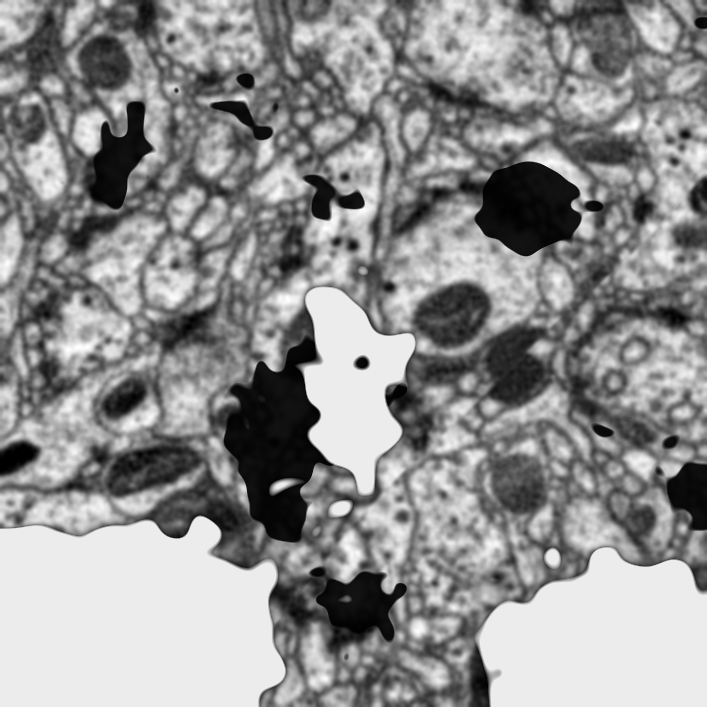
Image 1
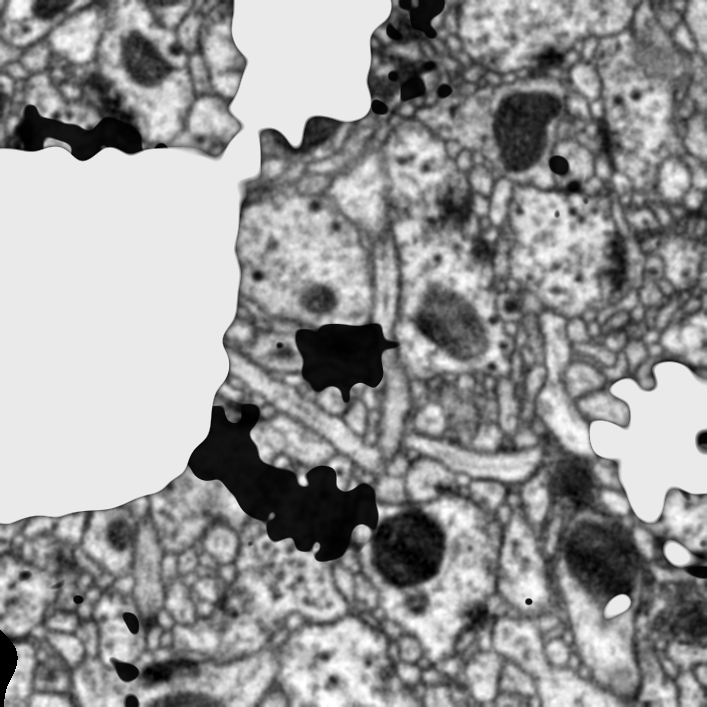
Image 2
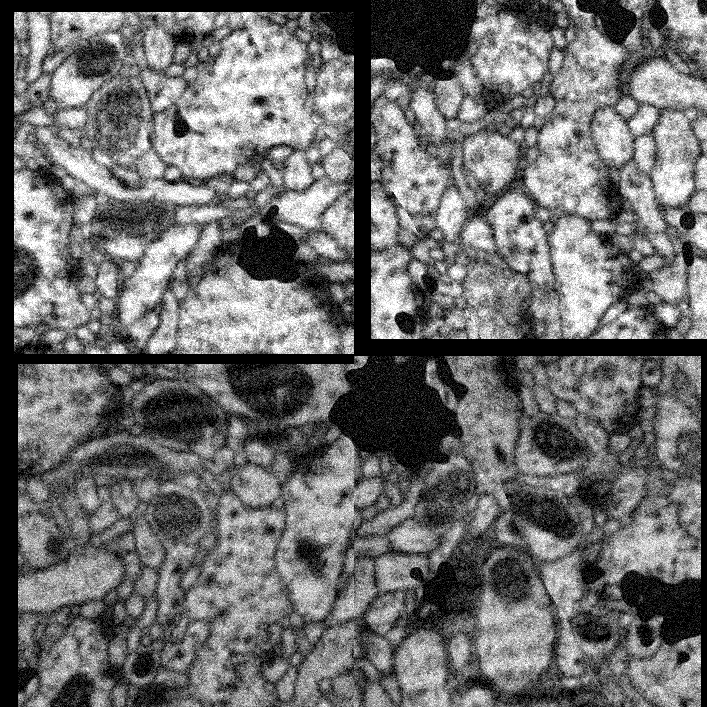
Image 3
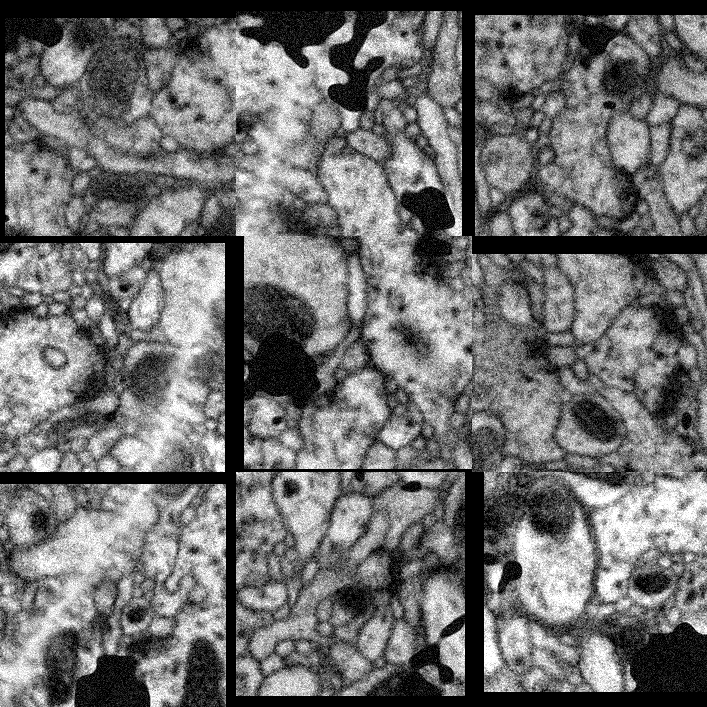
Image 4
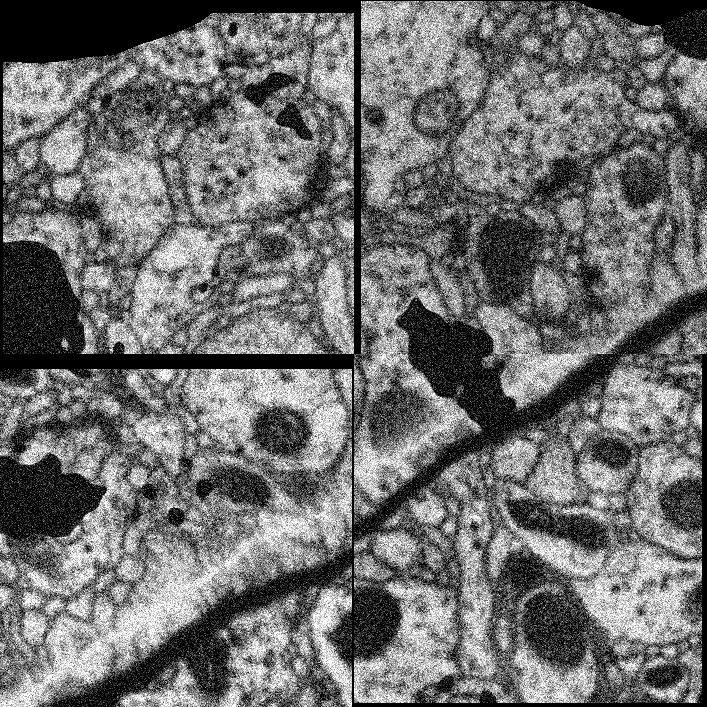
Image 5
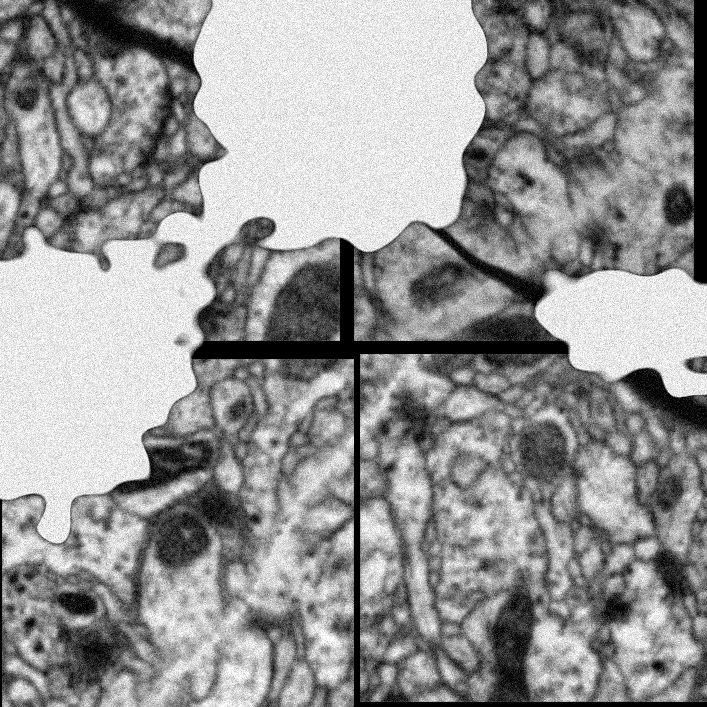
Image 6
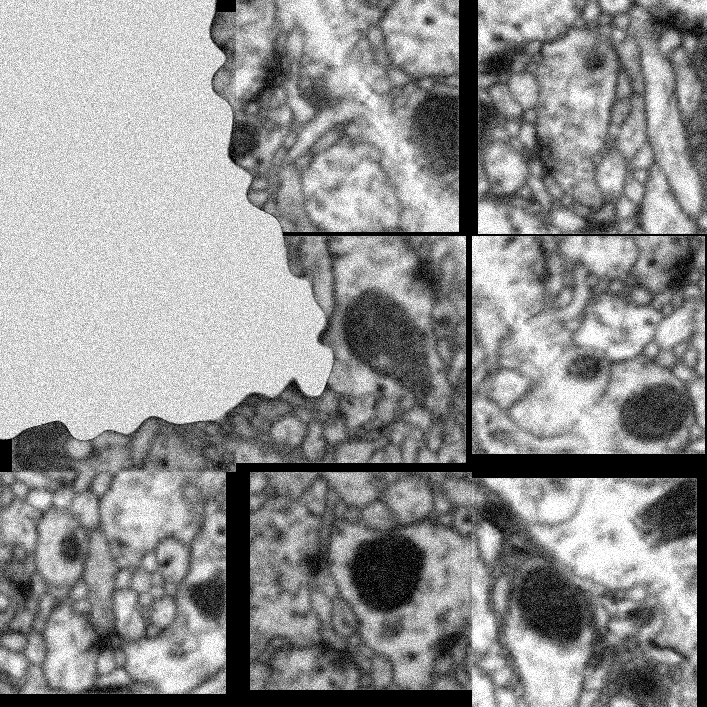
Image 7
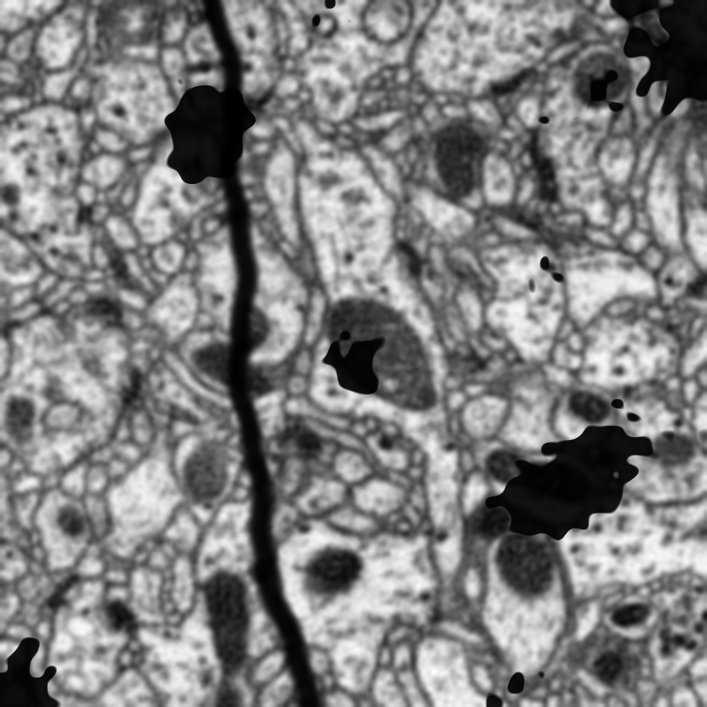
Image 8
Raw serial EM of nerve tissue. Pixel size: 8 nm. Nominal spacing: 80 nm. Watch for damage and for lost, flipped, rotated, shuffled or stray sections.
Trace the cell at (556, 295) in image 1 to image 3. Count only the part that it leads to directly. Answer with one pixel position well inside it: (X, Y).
(161, 345)

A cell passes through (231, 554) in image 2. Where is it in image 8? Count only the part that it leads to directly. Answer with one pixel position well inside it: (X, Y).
(184, 533)

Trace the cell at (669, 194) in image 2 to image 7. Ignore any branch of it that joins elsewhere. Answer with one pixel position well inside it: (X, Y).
(609, 176)

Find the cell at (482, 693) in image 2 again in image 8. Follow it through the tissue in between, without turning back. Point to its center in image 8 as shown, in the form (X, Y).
(386, 691)

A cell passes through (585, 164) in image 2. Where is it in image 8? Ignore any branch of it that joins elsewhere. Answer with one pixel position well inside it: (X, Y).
(498, 183)

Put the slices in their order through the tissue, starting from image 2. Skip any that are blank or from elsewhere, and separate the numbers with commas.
2, 7, 5, 8, 6, 1, 4, 3

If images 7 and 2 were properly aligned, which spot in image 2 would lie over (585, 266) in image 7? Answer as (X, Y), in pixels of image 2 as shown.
(660, 273)

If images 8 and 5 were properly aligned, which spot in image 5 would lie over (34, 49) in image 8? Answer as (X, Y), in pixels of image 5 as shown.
(45, 150)

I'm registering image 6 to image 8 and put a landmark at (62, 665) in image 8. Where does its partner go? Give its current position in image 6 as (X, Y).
(673, 655)

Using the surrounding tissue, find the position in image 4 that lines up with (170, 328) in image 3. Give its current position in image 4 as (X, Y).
(155, 289)

